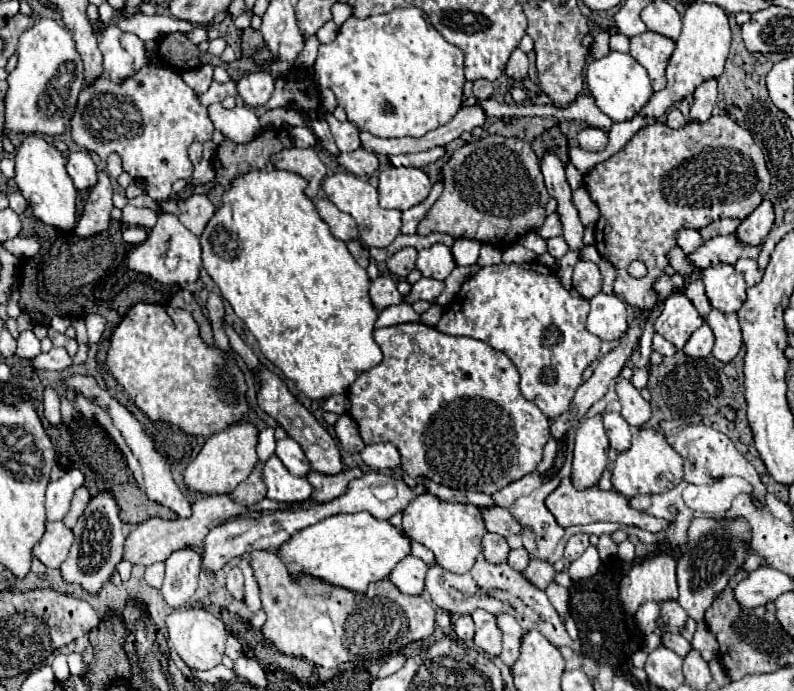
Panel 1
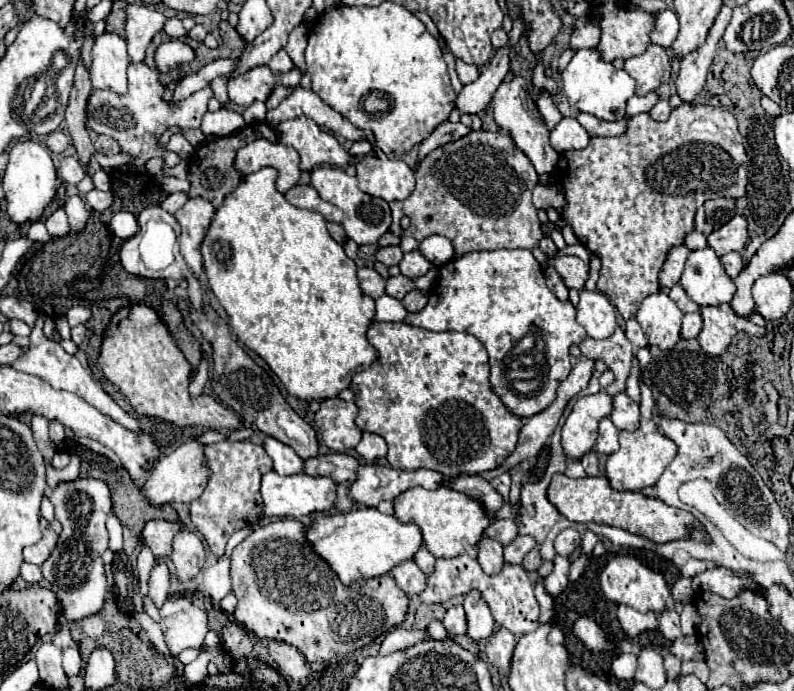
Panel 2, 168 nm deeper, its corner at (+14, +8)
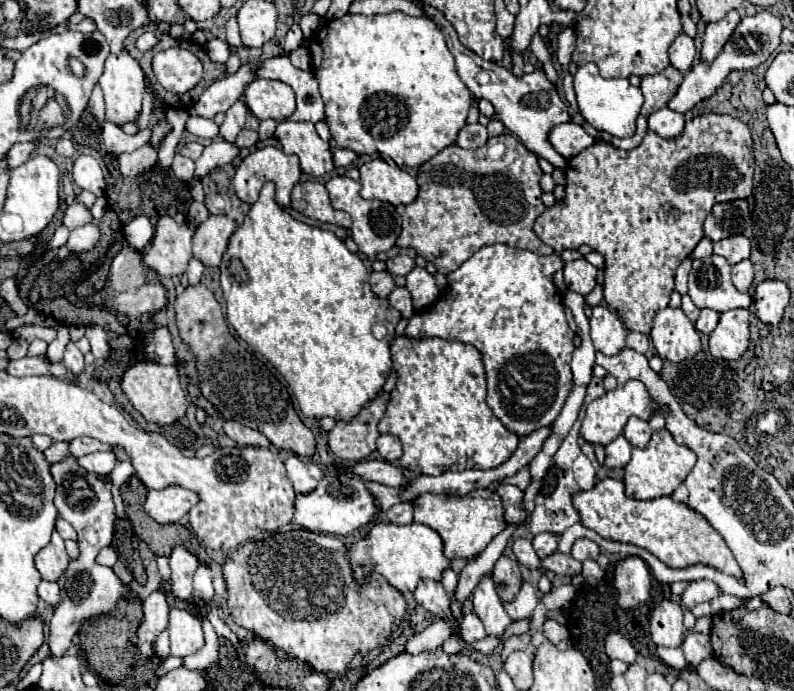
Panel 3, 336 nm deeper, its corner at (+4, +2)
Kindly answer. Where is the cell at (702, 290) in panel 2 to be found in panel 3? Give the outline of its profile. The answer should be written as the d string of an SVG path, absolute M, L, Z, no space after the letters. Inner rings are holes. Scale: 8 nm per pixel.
M716 254L694 260L688 276L688 294L698 308L726 312L732 308L750 308L750 292L740 292L732 286L730 264Z

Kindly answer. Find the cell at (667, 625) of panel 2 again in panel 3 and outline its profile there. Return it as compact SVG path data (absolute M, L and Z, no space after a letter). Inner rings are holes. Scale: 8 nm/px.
M686 632L684 642L682 642L682 650L684 650L688 666L696 666L700 660L712 656L710 636L700 634L700 632Z

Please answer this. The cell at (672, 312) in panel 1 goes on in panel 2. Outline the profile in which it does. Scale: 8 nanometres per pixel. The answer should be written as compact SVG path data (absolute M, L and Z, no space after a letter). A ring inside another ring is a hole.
M658 292L646 296L640 304L636 320L640 322L648 342L660 350L670 350L680 340L682 310L668 298L668 294Z

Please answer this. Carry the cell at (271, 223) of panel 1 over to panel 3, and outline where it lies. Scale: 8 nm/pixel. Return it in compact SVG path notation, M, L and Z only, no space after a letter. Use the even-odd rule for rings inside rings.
M266 182L258 200L250 206L244 222L234 230L234 234L230 236L228 240L228 248L222 256L222 262L220 262L220 284L222 284L222 290L224 290L224 300L226 300L226 318L228 322L234 326L234 330L238 332L238 336L248 344L252 346L256 352L260 352L264 358L268 358L274 368L284 376L284 380L288 382L288 386L294 390L296 394L296 400L298 400L298 406L302 410L304 416L308 418L322 418L322 416L330 416L334 420L350 420L354 418L362 406L366 402L370 402L372 398L376 398L376 394L382 390L386 378L390 376L390 370L392 370L392 358L390 358L390 340L394 338L394 332L392 334L386 334L382 340L374 338L372 334L372 326L382 322L384 326L394 326L396 322L402 320L402 314L398 310L394 310L390 304L382 304L384 300L382 298L364 298L364 288L368 286L368 270L364 266L364 262L352 254L342 240L336 238L336 234L332 230L322 230L322 228L316 228L316 226L310 226L306 222L298 222L296 218L292 218L274 198L274 182Z

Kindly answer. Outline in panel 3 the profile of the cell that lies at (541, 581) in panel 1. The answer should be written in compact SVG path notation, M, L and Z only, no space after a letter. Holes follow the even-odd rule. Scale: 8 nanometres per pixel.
M554 552L542 560L542 570L566 574L566 576L578 576L578 574L582 574L582 564L578 560L574 560L570 554Z

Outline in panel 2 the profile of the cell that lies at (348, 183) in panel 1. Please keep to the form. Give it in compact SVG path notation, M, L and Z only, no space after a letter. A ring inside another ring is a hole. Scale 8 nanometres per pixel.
M318 166L312 170L312 186L318 190L320 198L338 206L344 212L342 226L346 236L352 238L358 246L362 244L376 244L380 236L384 236L390 228L390 206L382 198L374 198L358 188L356 176L348 176L342 168L334 166Z

